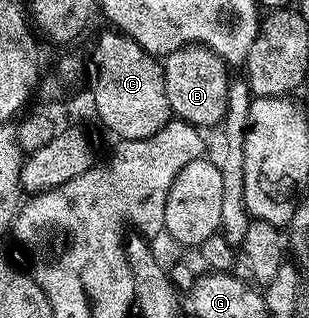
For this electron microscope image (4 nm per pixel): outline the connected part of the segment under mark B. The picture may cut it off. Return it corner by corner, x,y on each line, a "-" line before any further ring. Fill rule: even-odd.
186,44
180,50
170,52
164,58
162,65
164,70
164,86
168,90
168,106
171,113
177,119
194,125
199,130
213,129
222,123
226,117
226,104
228,102
228,90
232,83
232,76
229,76
228,65
221,56
207,48
205,44

